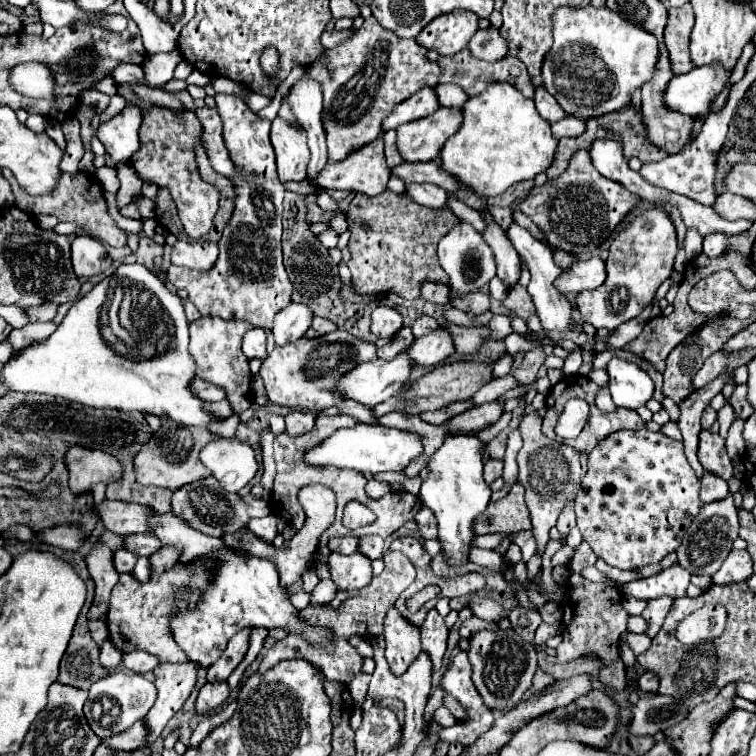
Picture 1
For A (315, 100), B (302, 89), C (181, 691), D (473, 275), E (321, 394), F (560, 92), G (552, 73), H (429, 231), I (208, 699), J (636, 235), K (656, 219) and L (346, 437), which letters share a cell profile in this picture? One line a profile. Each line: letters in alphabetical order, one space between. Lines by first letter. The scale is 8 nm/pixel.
A B
C
D
E
F G
H
I
J K
L

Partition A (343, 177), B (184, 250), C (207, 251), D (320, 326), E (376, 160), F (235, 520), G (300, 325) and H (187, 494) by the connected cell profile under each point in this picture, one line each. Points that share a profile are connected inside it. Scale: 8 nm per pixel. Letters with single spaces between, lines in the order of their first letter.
A E
B C
D
F H
G

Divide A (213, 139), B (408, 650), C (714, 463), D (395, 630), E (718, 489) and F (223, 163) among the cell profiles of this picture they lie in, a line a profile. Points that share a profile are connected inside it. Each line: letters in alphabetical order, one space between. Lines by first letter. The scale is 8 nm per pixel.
A F
B D
C
E

